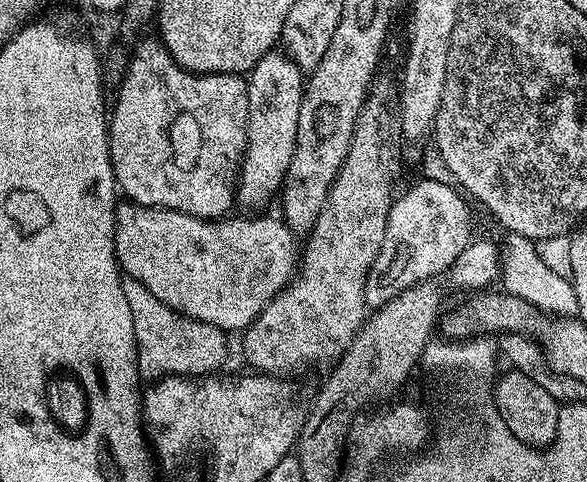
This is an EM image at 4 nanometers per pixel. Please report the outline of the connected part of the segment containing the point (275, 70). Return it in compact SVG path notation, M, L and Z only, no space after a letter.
M273 50L267 52L265 56L260 59L258 63L252 68L251 72L247 73L246 76L248 84L248 94L249 94L249 118L248 118L248 142L247 147L242 153L242 163L244 165L240 168L240 189L237 187L234 192L235 199L240 200L248 208L260 208L272 195L279 193L281 191L284 177L288 174L288 167L290 162L294 158L294 150L296 149L296 135L298 134L298 114L302 110L302 98L304 97L304 86L306 83L305 73L300 71L298 65L288 57L287 52L283 50Z

